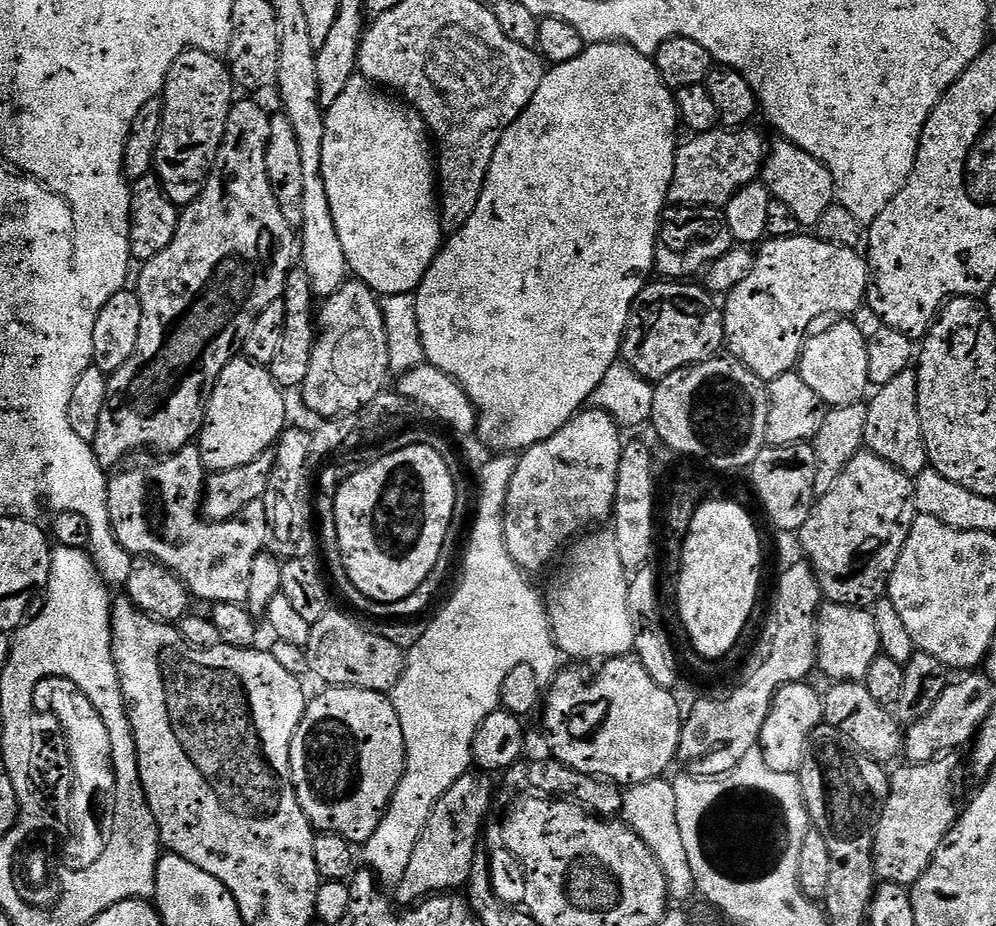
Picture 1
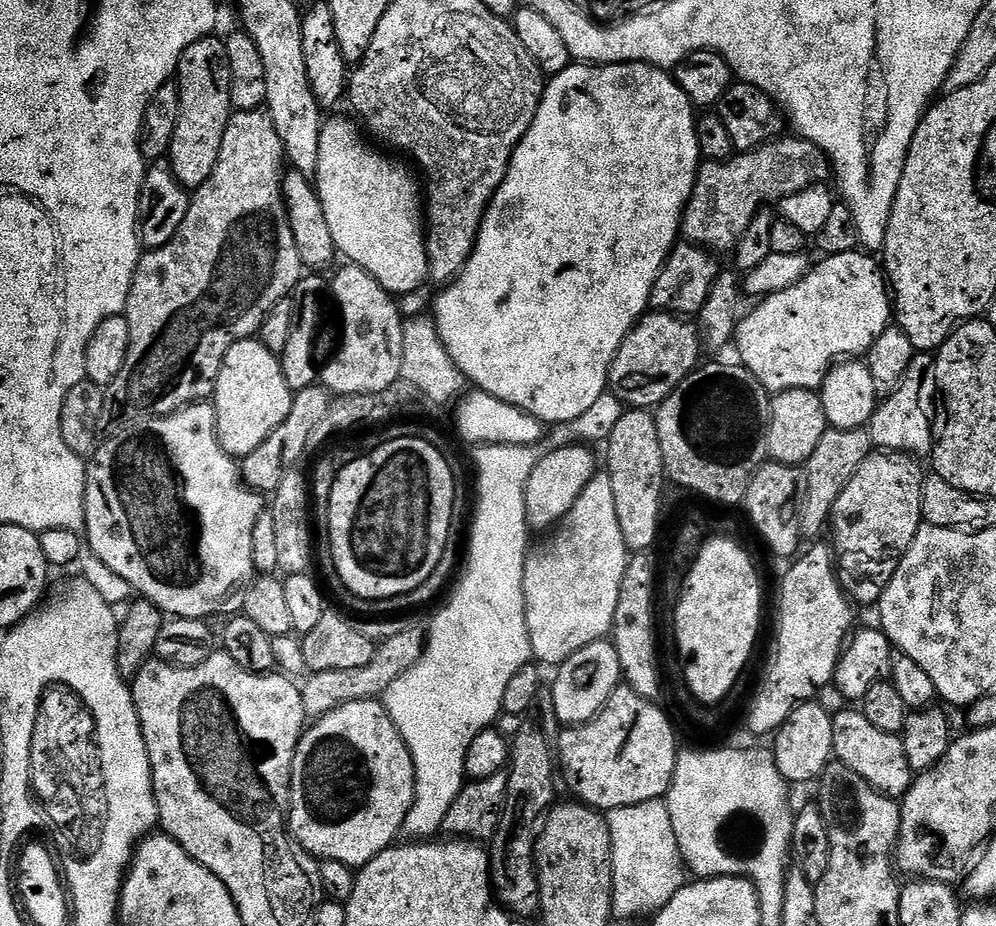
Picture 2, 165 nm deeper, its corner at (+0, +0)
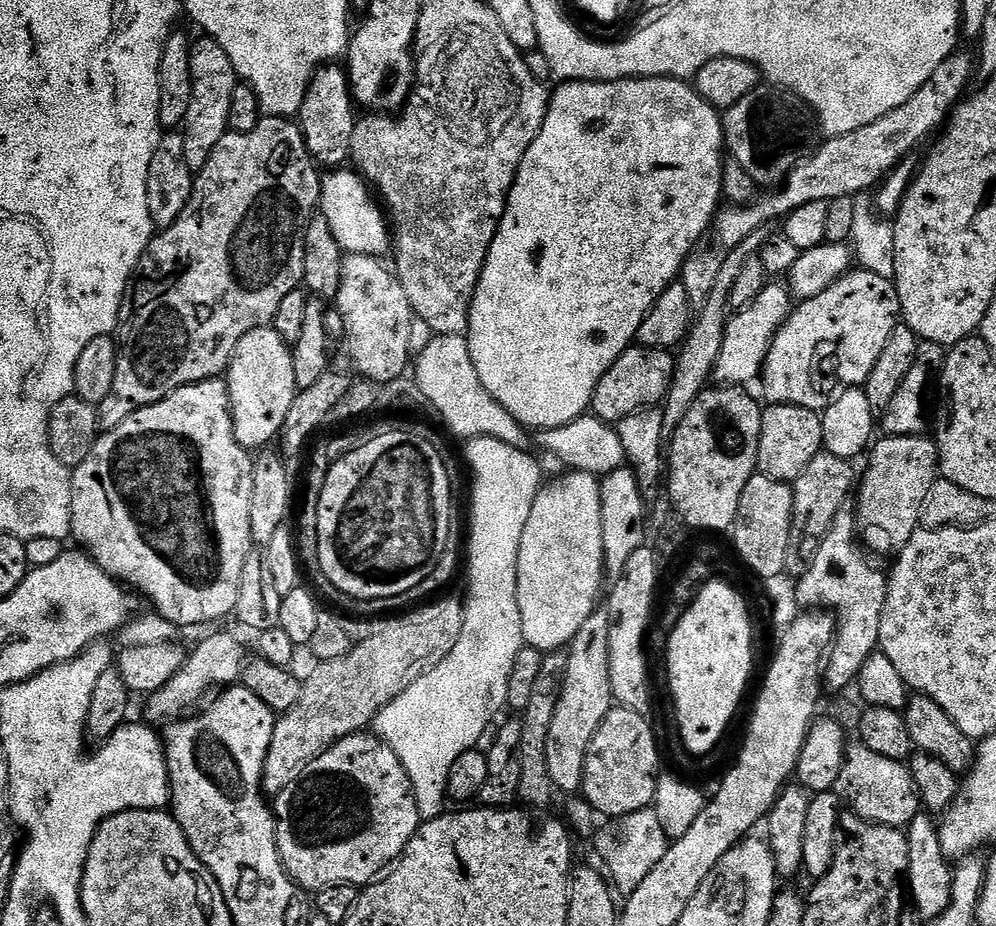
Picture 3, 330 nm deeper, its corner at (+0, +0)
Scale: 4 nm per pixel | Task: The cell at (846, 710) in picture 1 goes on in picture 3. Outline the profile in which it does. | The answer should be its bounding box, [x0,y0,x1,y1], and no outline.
[838,742,922,829]

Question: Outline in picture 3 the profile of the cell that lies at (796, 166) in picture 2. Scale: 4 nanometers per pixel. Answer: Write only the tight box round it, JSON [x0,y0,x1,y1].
[678,50,974,314]

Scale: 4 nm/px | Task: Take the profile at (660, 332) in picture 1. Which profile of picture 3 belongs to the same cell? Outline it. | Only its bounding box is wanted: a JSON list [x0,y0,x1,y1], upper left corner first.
[591,346,676,426]

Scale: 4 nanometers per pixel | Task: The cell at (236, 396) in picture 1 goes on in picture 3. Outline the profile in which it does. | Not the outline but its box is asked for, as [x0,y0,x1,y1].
[226,326,298,450]

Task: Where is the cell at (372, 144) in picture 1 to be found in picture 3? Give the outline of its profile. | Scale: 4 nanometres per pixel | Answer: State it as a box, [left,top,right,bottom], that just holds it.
[318,170,390,258]

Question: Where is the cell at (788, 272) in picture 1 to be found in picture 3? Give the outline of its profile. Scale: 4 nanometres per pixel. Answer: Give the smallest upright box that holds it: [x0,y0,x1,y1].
[763,270,900,413]

